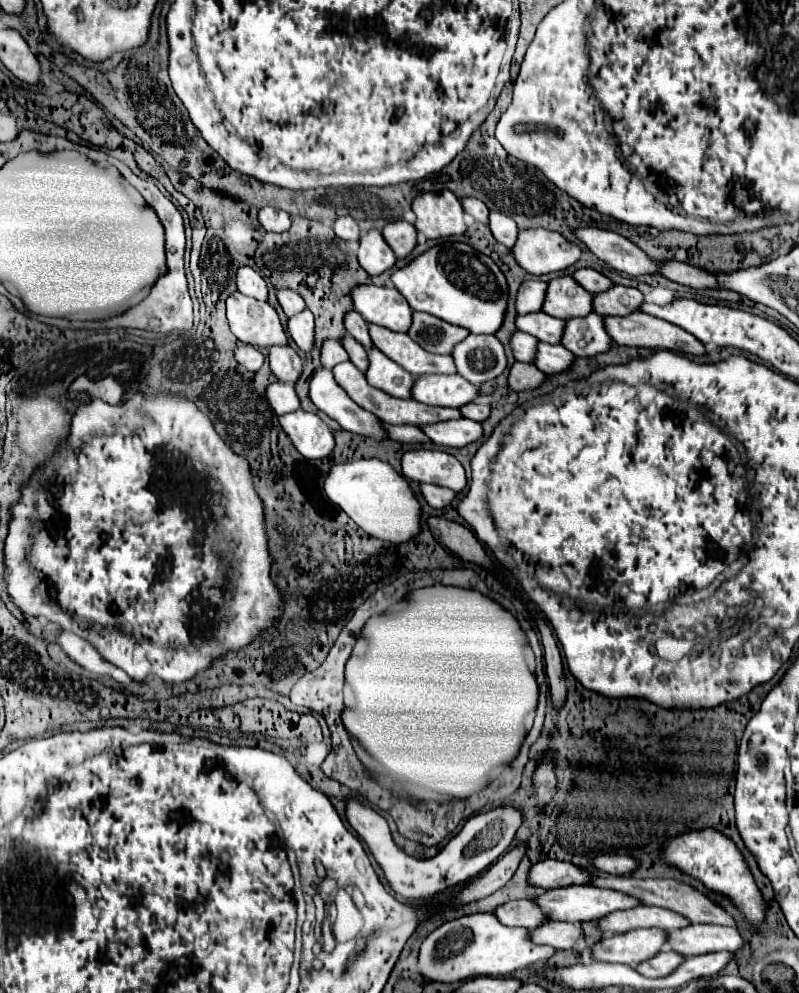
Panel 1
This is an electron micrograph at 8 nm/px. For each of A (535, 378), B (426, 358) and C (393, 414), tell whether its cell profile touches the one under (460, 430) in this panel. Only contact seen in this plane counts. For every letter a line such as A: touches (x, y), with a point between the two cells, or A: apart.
A: apart
B: apart
C: touches (440, 421)

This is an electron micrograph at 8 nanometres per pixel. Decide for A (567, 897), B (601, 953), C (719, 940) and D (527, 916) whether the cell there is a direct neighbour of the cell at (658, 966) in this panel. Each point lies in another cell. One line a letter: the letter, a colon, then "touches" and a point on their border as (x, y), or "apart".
A: apart
B: touches (650, 958)
C: touches (676, 951)
D: apart

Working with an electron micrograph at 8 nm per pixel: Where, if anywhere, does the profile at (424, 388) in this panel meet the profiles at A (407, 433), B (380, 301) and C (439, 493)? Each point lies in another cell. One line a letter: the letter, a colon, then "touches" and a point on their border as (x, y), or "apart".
A: apart
B: apart
C: apart

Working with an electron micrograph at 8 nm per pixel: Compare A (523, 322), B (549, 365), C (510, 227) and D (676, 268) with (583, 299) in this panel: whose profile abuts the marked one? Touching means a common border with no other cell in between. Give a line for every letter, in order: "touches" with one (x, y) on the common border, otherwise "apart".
A: touches (553, 315)
B: apart
C: apart
D: apart

